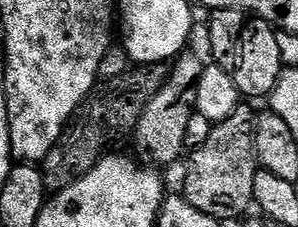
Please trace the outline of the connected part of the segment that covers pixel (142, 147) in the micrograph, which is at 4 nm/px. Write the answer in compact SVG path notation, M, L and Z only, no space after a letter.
M183 53L173 60L166 84L158 90L156 97L152 97L152 101L148 101L138 126L132 132L132 140L143 155L141 158L151 164L174 163L181 157L182 151L184 155L187 150L184 132L188 130L188 120L196 113L197 85L204 68L204 60L190 54Z

